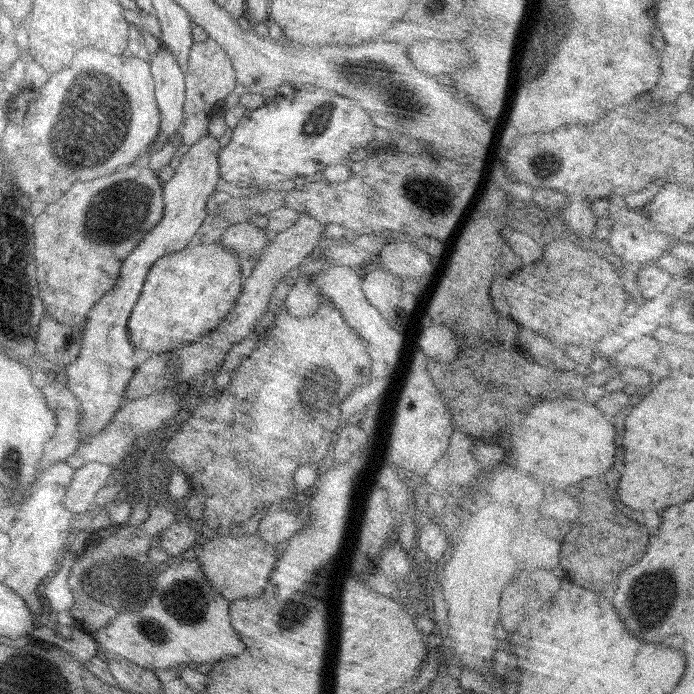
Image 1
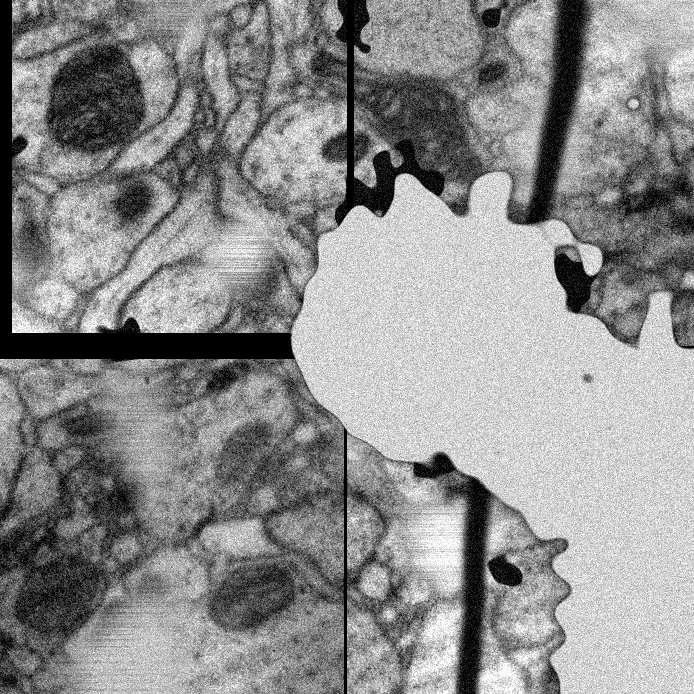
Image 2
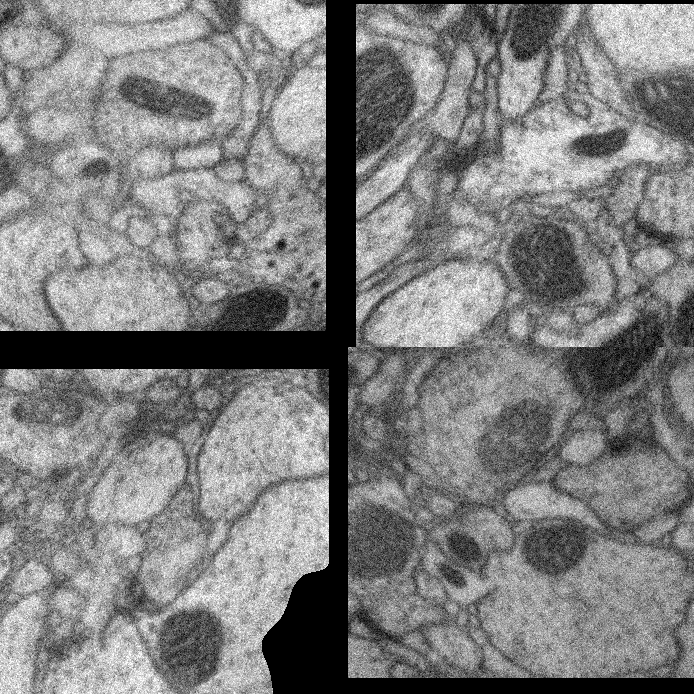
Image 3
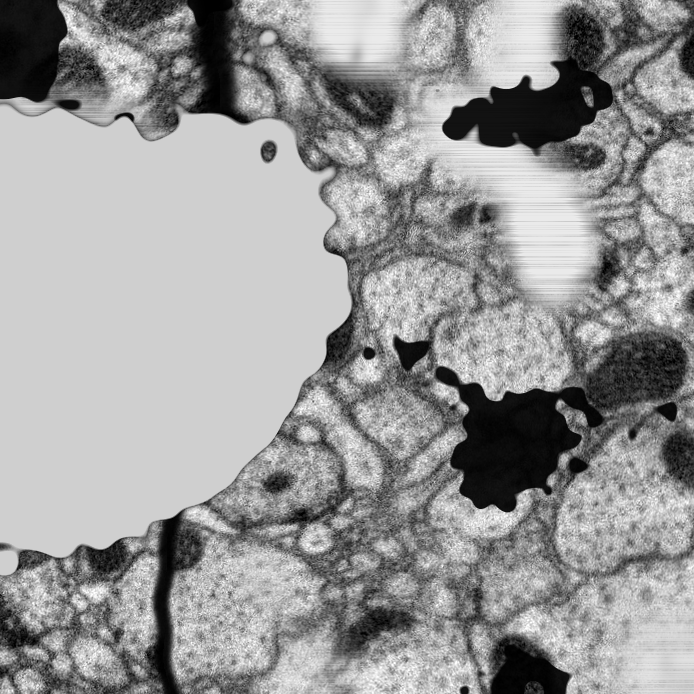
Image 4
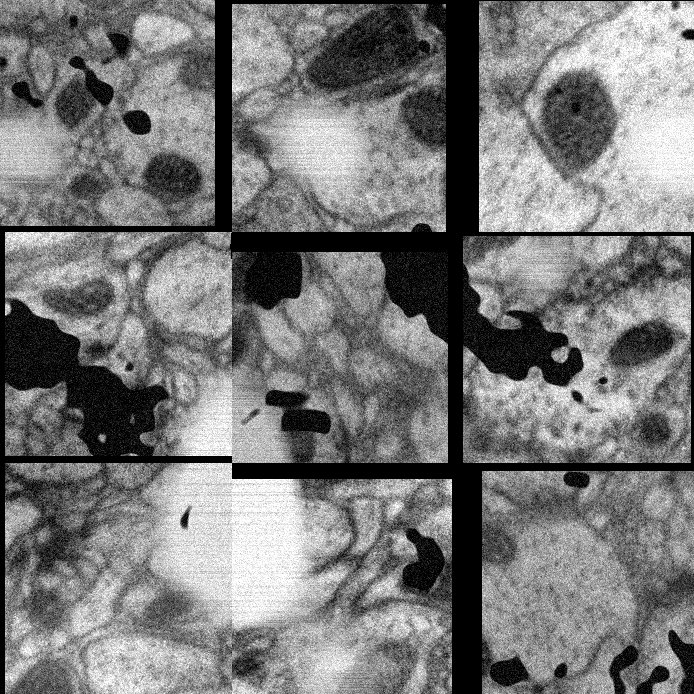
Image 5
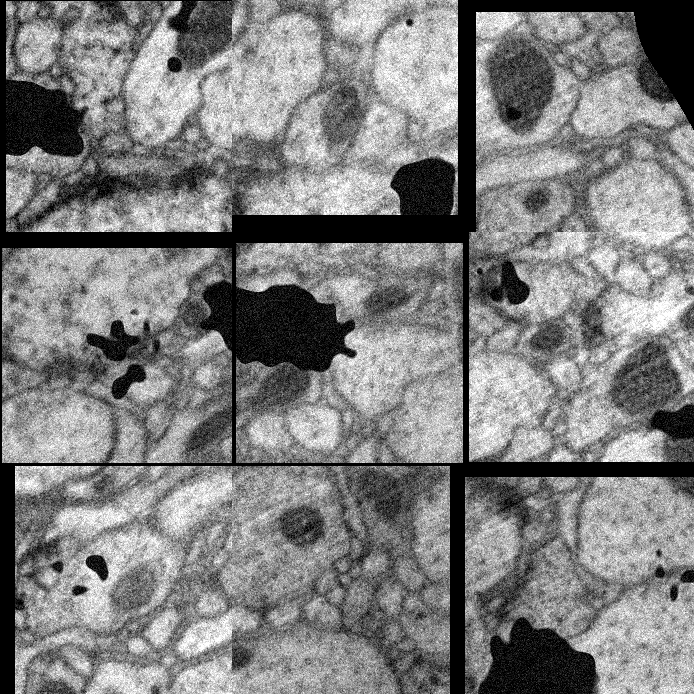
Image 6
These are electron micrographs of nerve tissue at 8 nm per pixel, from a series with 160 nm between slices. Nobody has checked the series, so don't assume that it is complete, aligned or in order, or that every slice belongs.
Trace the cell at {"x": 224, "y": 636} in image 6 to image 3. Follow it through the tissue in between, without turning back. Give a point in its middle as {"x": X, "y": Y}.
{"x": 531, "y": 502}

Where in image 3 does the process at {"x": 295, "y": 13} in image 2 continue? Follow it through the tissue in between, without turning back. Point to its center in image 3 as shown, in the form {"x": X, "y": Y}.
{"x": 555, "y": 79}

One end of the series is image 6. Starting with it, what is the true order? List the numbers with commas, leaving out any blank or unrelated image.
6, 5, 4, 3, 2, 1

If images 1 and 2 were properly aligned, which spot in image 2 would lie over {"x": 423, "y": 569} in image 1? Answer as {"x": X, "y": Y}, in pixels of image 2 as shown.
{"x": 404, "y": 606}

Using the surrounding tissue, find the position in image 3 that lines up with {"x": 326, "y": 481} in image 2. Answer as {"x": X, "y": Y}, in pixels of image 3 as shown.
{"x": 630, "y": 439}

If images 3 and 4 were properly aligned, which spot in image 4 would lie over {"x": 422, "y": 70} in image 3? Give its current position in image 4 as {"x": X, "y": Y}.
{"x": 135, "y": 64}

